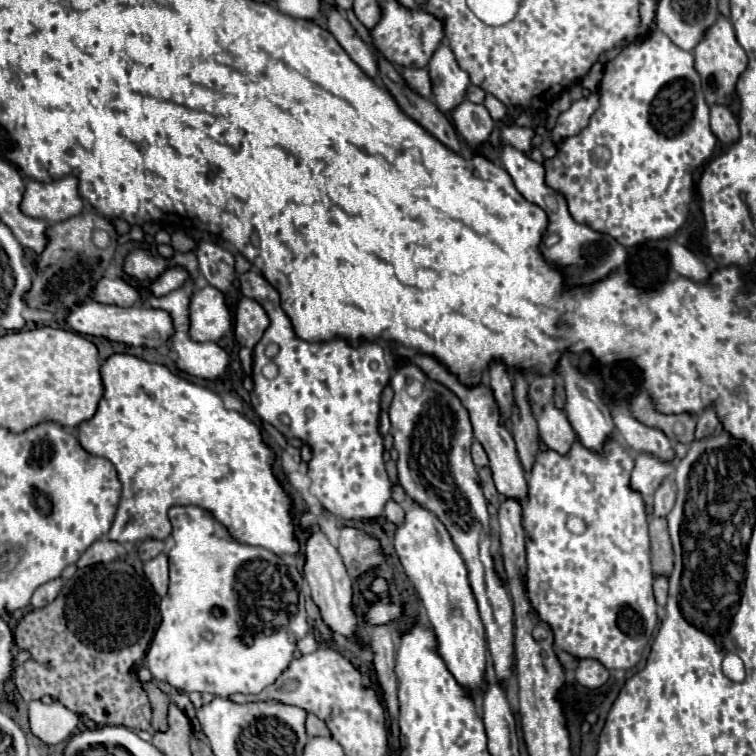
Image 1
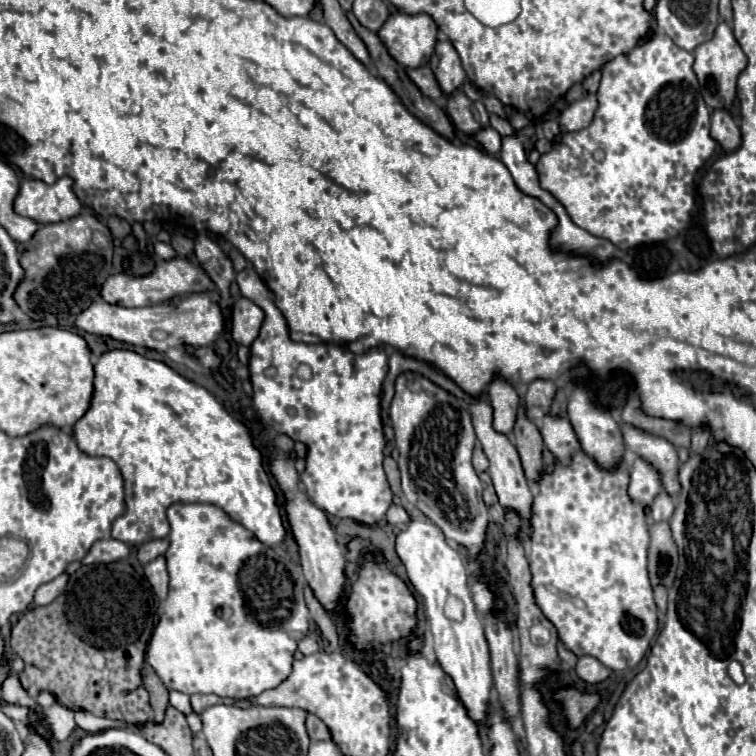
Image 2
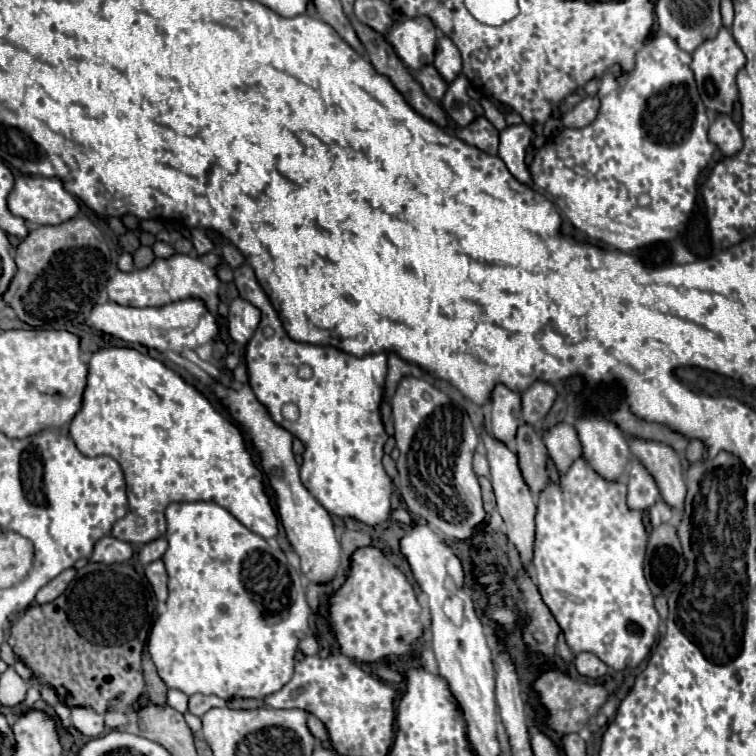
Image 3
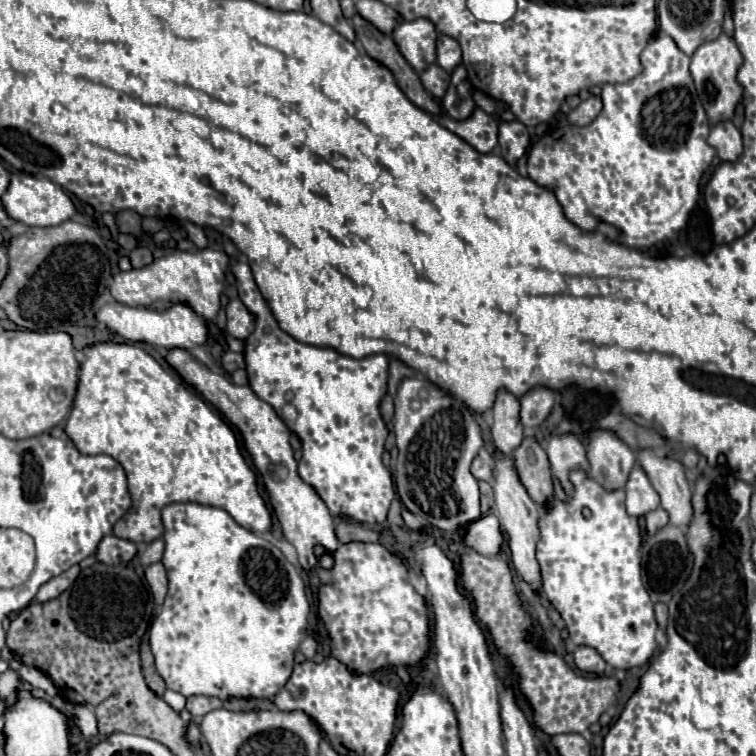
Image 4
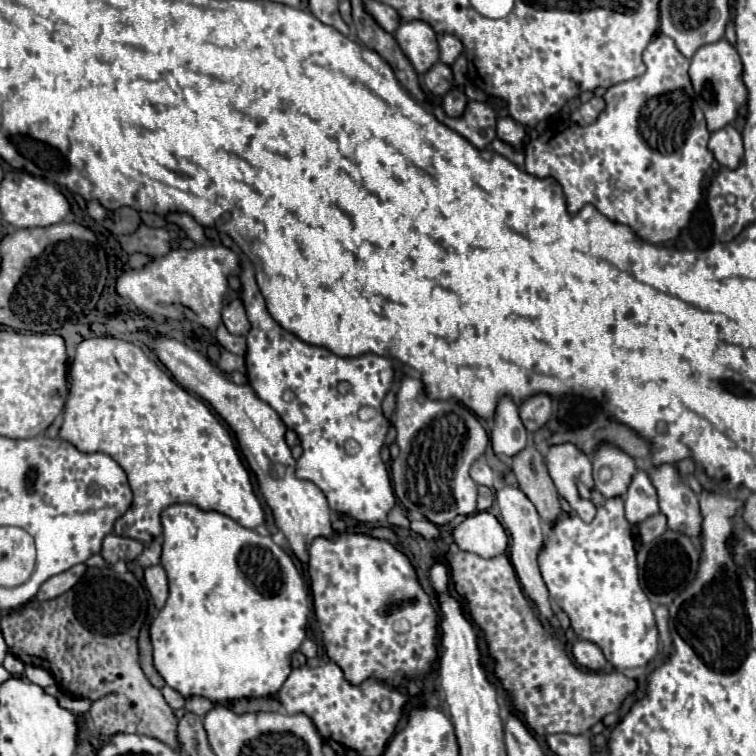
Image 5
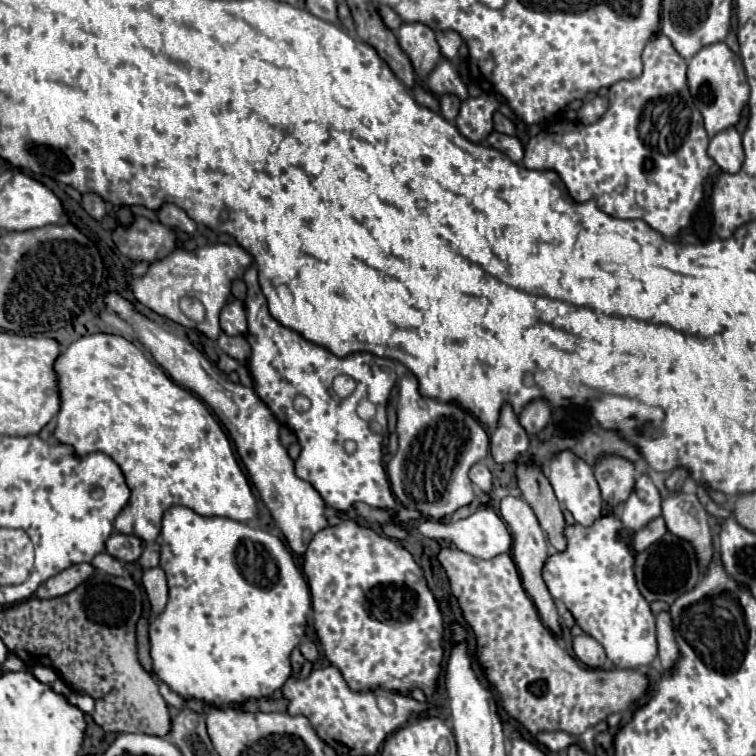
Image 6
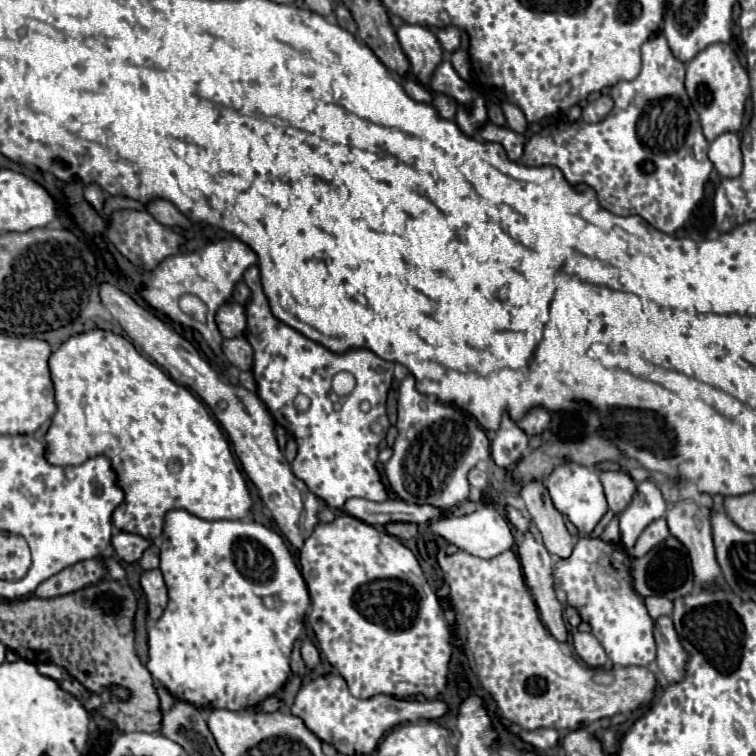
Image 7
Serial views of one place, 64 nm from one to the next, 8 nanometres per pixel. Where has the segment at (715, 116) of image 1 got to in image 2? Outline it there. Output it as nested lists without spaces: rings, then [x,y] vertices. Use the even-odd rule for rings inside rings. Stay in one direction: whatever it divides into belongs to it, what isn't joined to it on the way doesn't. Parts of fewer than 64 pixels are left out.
[[[714,110],[714,112],[712,112],[710,136],[712,136],[726,152],[734,152],[734,150],[742,144],[740,128],[734,124],[732,116],[730,116],[726,110]]]

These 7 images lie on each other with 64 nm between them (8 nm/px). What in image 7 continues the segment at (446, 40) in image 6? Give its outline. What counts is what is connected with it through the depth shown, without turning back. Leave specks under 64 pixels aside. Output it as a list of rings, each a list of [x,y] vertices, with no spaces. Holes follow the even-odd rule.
[[[446,26],[446,28],[440,28],[436,32],[440,44],[444,50],[448,52],[454,52],[458,46],[460,46],[460,30],[456,26]]]

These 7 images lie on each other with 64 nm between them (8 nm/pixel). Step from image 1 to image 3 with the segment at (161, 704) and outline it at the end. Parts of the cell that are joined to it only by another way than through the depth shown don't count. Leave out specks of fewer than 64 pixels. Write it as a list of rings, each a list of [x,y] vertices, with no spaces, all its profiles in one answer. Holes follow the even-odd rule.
[[[144,650],[142,654],[142,668],[144,668],[144,680],[146,680],[146,694],[154,704],[164,704],[166,702],[166,684],[162,682],[162,678],[158,676],[154,662],[150,658],[150,654]]]

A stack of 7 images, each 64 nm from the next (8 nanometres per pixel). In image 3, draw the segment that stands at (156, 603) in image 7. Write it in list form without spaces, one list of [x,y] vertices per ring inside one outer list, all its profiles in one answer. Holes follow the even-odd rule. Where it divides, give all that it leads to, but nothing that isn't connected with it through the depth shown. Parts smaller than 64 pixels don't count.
[[[156,560],[154,564],[146,566],[146,578],[154,590],[154,596],[158,602],[164,602],[168,596],[168,574],[162,560]]]

